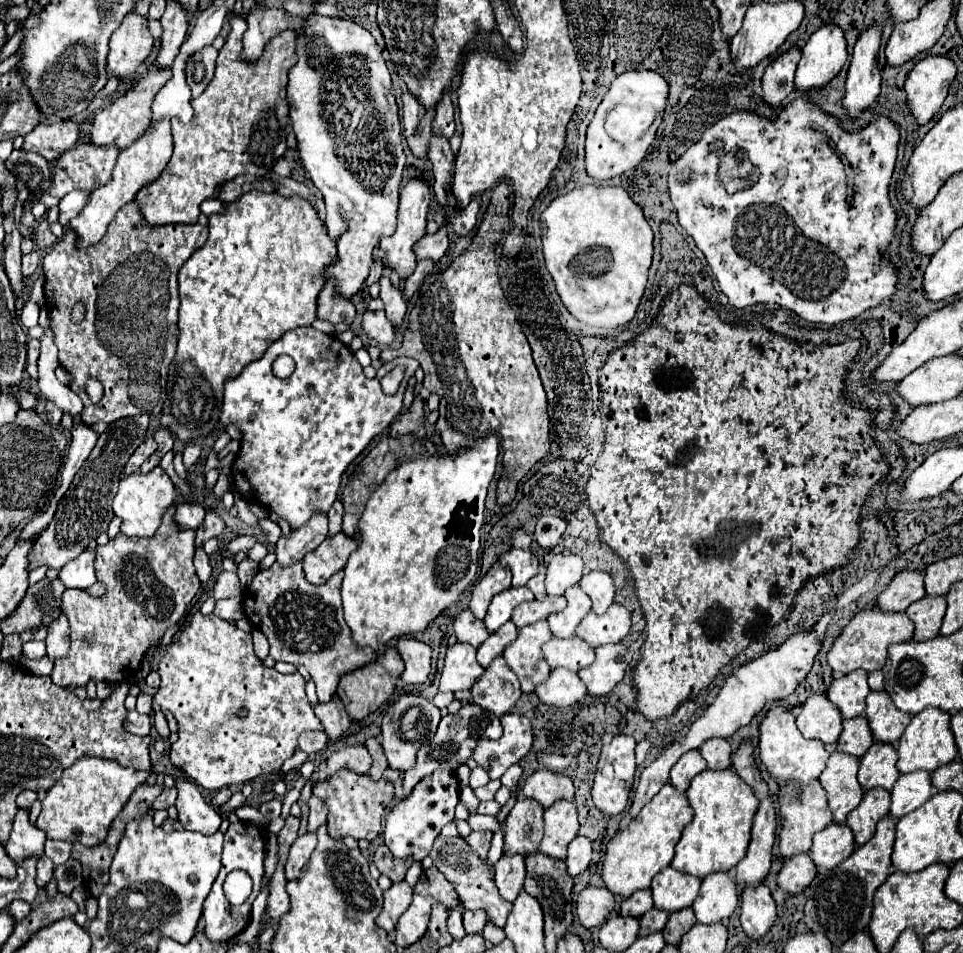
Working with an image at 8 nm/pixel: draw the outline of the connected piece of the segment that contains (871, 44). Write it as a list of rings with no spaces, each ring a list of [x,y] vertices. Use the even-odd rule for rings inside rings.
[[[873,25],[873,29],[865,31],[853,51],[853,61],[847,71],[845,81],[845,97],[843,107],[847,117],[857,119],[865,109],[873,105],[879,95],[881,75],[877,65],[877,53],[881,45],[881,29]]]

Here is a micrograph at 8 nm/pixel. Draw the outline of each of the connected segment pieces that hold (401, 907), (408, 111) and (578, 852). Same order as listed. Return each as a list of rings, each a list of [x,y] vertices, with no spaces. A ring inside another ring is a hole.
[[[399,881],[399,883],[393,883],[383,895],[385,895],[383,911],[379,913],[379,917],[375,921],[377,921],[379,927],[383,927],[387,933],[391,933],[397,925],[397,919],[407,909],[413,893],[411,893],[411,887],[405,881]]]
[[[403,87],[403,95],[401,95],[401,103],[403,103],[403,109],[401,109],[401,115],[403,115],[403,129],[405,129],[405,135],[413,135],[415,127],[417,127],[417,119],[419,119],[419,107],[421,103],[417,103],[417,97],[413,97],[405,87]]]
[[[575,837],[569,843],[569,855],[565,859],[567,873],[571,877],[583,873],[591,863],[591,841],[587,837]]]

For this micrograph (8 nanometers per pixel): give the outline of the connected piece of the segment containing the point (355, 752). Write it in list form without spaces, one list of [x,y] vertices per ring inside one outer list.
[[[353,745],[331,753],[327,759],[327,773],[333,775],[341,767],[349,767],[355,773],[367,773],[371,767],[371,755],[367,753],[365,745]]]

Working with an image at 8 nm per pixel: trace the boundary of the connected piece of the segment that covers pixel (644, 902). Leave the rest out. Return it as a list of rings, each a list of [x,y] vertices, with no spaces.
[[[643,889],[643,891],[633,893],[629,899],[623,899],[623,903],[621,903],[621,915],[623,917],[641,917],[651,907],[653,907],[651,893],[649,893],[649,889]]]

